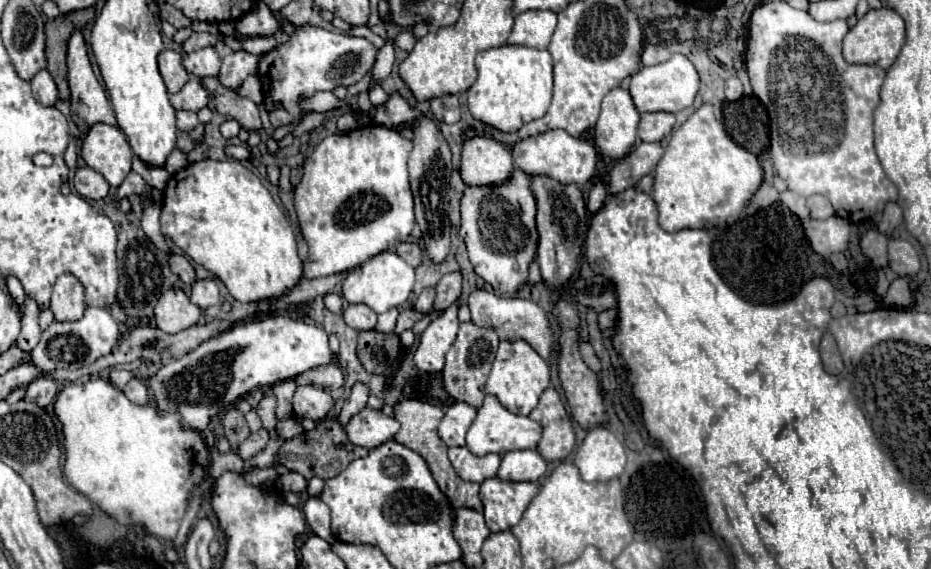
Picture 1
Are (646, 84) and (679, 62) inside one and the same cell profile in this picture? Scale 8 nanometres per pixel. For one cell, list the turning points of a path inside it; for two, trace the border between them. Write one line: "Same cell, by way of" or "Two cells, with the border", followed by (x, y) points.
Same cell, by way of (660, 74)

